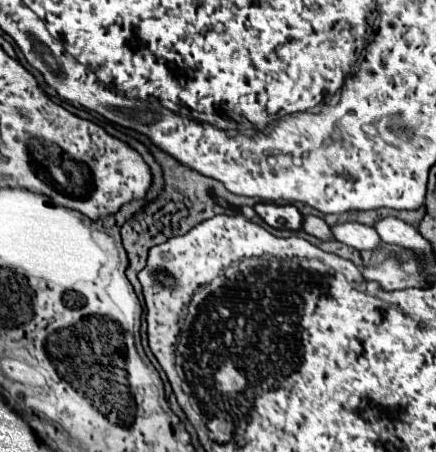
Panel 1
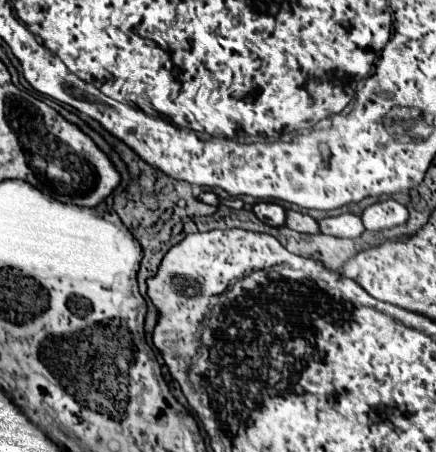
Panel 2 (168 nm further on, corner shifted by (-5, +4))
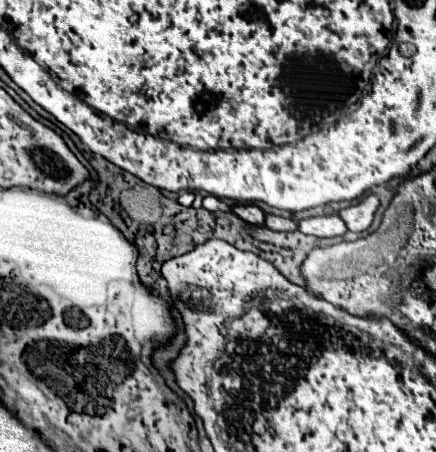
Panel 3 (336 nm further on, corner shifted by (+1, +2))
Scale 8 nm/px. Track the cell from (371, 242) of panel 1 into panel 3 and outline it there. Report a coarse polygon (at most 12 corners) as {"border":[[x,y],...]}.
{"border":[[332,216],[306,218],[298,222],[302,234],[344,236],[348,226]]}

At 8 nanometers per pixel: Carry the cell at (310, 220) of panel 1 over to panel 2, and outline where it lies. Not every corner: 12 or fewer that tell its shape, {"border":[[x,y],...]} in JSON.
{"border":[[286,212],[286,226],[316,234],[318,222],[308,214]]}

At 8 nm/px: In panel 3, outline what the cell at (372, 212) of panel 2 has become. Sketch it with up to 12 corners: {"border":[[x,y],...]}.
{"border":[[378,196],[340,210],[350,232],[364,232],[372,224]]}

